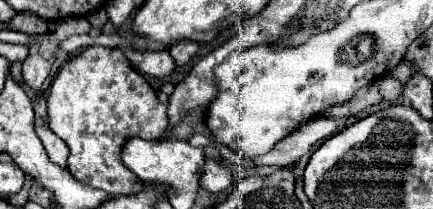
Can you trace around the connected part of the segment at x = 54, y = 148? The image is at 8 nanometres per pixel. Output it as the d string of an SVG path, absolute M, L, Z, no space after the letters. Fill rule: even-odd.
M42 95L36 97L34 113L36 113L36 135L44 143L50 161L54 161L60 167L66 167L66 159L70 155L70 149L68 149L68 145L56 133L50 131L48 119L46 119L48 117L48 113L46 113L46 99Z

